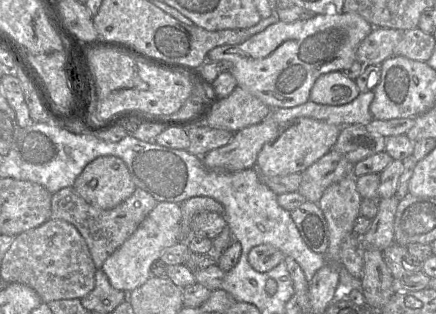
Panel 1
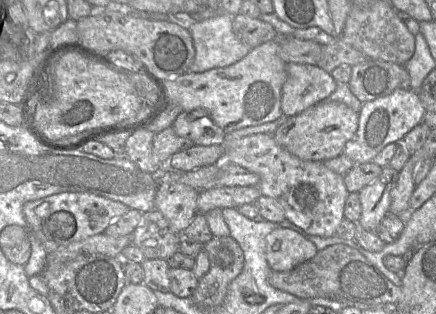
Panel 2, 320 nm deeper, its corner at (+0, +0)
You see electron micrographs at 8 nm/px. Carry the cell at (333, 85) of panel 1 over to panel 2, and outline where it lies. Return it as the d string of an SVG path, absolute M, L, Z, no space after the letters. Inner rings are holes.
M290 63L286 66L287 78L282 87L283 115L294 116L329 97L337 82L331 73L317 65Z

